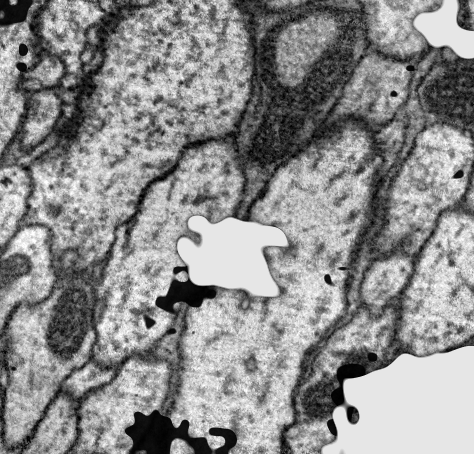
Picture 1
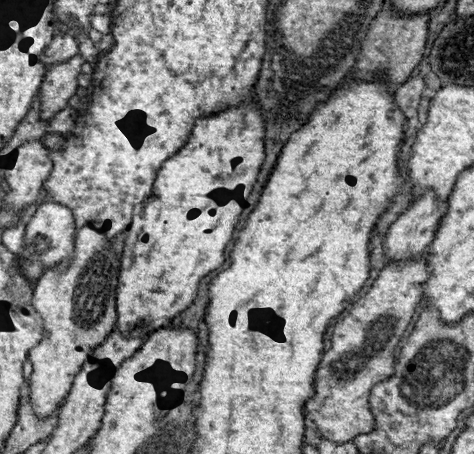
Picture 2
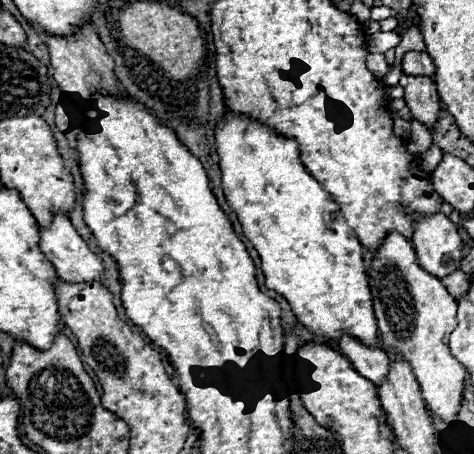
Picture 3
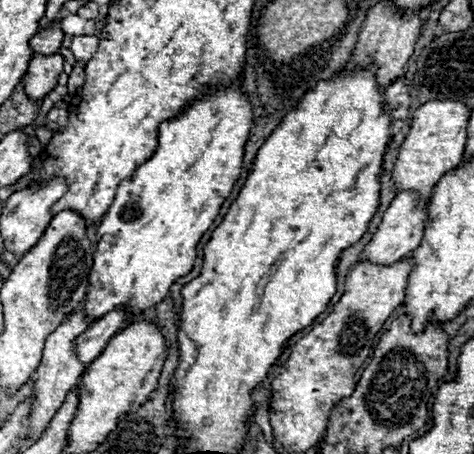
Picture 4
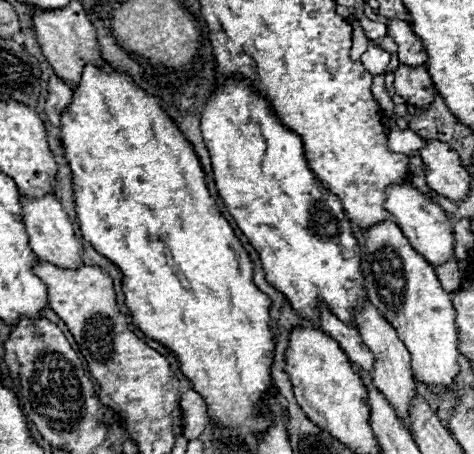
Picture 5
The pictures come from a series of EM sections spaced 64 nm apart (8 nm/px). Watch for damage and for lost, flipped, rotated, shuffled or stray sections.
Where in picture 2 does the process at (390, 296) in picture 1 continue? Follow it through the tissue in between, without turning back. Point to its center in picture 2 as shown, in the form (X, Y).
(412, 234)

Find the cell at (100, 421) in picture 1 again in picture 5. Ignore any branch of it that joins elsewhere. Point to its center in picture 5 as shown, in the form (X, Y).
(325, 388)

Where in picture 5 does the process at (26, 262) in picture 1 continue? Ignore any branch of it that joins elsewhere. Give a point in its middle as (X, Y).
(425, 226)

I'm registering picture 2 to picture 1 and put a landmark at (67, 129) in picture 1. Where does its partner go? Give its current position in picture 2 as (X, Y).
(80, 109)

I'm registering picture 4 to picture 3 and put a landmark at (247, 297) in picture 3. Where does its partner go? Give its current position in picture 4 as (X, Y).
(209, 283)

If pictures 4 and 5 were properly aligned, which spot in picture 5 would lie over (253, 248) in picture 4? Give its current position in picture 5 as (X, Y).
(204, 261)

